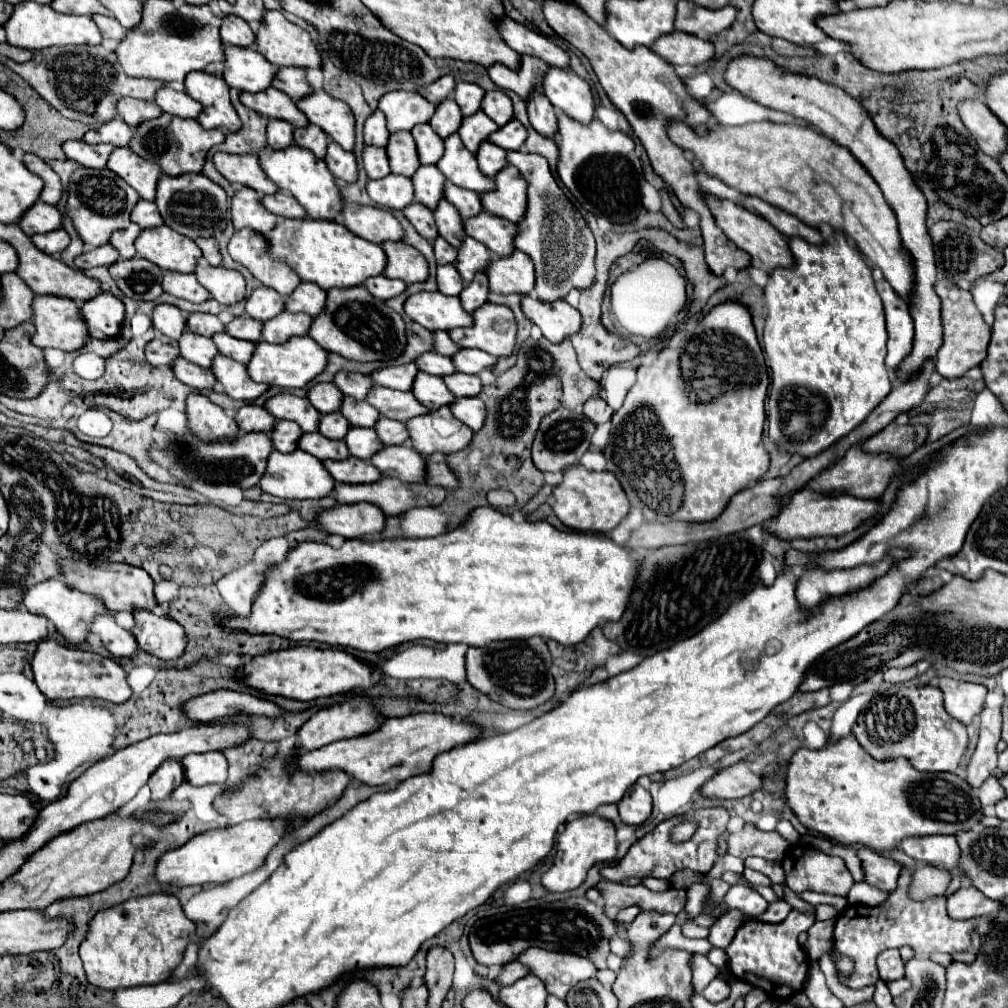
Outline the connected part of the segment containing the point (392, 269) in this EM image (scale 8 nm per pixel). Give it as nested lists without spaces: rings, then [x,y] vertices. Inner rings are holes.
[[[385,242],[381,246],[387,254],[387,268],[383,272],[387,278],[399,278],[407,284],[425,282],[429,278],[427,260],[417,248],[405,242]]]

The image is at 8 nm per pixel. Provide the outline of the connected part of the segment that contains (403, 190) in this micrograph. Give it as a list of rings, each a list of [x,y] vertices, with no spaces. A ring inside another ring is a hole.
[[[395,174],[381,180],[369,180],[367,192],[375,204],[389,210],[403,210],[413,202],[413,182]]]

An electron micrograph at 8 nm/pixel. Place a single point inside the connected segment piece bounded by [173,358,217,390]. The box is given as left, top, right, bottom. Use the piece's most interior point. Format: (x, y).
(194, 376)

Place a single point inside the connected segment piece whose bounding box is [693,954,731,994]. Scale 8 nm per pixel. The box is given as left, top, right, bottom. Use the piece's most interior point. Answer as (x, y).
(704, 971)

